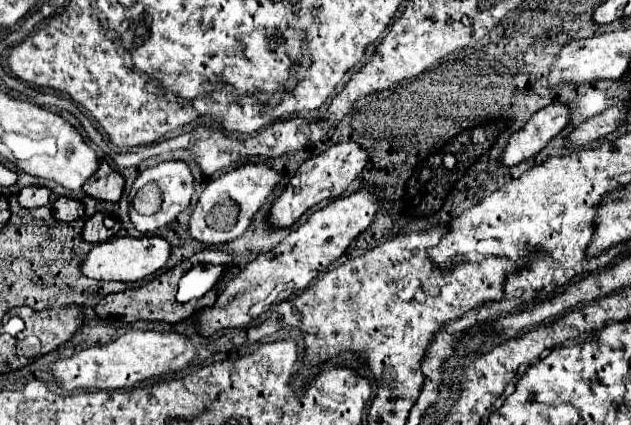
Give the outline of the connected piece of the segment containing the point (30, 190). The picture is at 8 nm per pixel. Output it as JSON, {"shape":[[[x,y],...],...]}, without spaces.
{"shape":[[[27,186],[27,188],[21,188],[19,190],[19,204],[27,210],[33,210],[33,208],[41,208],[49,202],[49,194],[51,190],[47,188],[41,188],[41,186]]]}

